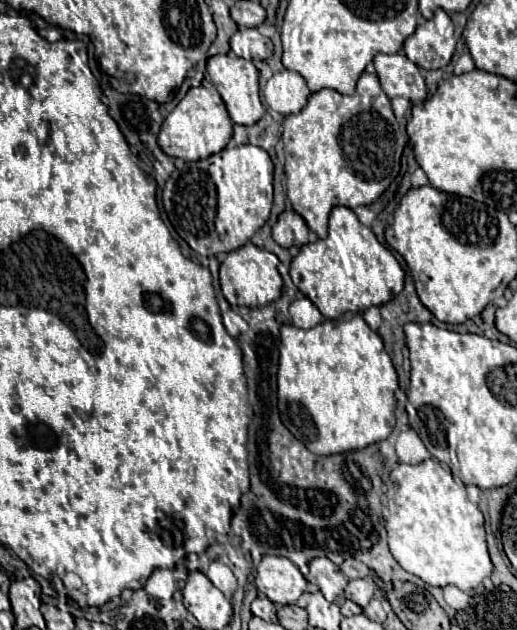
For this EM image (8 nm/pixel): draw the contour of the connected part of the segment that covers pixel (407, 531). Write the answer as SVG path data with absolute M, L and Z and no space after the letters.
M432 458L410 466L398 464L388 478L388 546L396 562L430 586L454 584L462 592L476 588L492 574L486 548L484 516L468 500L466 490L454 482L452 472Z

